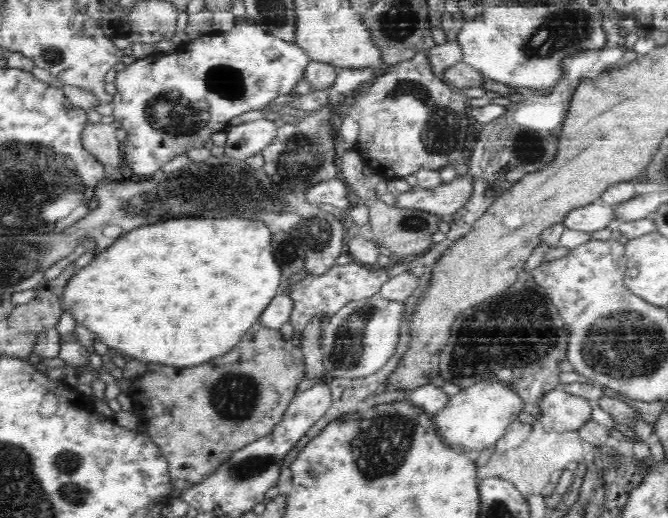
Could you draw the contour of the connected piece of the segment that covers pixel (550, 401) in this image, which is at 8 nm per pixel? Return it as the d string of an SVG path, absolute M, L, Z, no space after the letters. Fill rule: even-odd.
M562 387L551 390L541 400L542 414L538 417L546 430L579 430L592 418L592 401L570 394Z

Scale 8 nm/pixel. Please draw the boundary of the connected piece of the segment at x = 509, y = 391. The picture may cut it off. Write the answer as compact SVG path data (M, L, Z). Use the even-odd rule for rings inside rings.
M480 378L447 402L444 410L435 416L437 429L452 443L472 451L490 448L504 437L506 429L520 416L524 410L523 396L513 384L492 378Z

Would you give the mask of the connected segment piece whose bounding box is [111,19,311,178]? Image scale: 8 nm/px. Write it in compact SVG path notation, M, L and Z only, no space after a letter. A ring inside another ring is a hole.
M241 20L228 32L205 34L182 45L174 54L154 52L126 65L112 83L113 116L126 130L124 159L131 176L149 178L168 160L186 155L192 148L204 147L214 132L226 131L226 122L238 114L264 109L302 80L310 57L298 45L267 34L258 24Z

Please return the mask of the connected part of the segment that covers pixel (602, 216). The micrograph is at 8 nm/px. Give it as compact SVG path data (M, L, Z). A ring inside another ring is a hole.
M594 201L586 206L572 209L563 220L565 228L594 232L602 228L615 227L616 211L606 203Z

